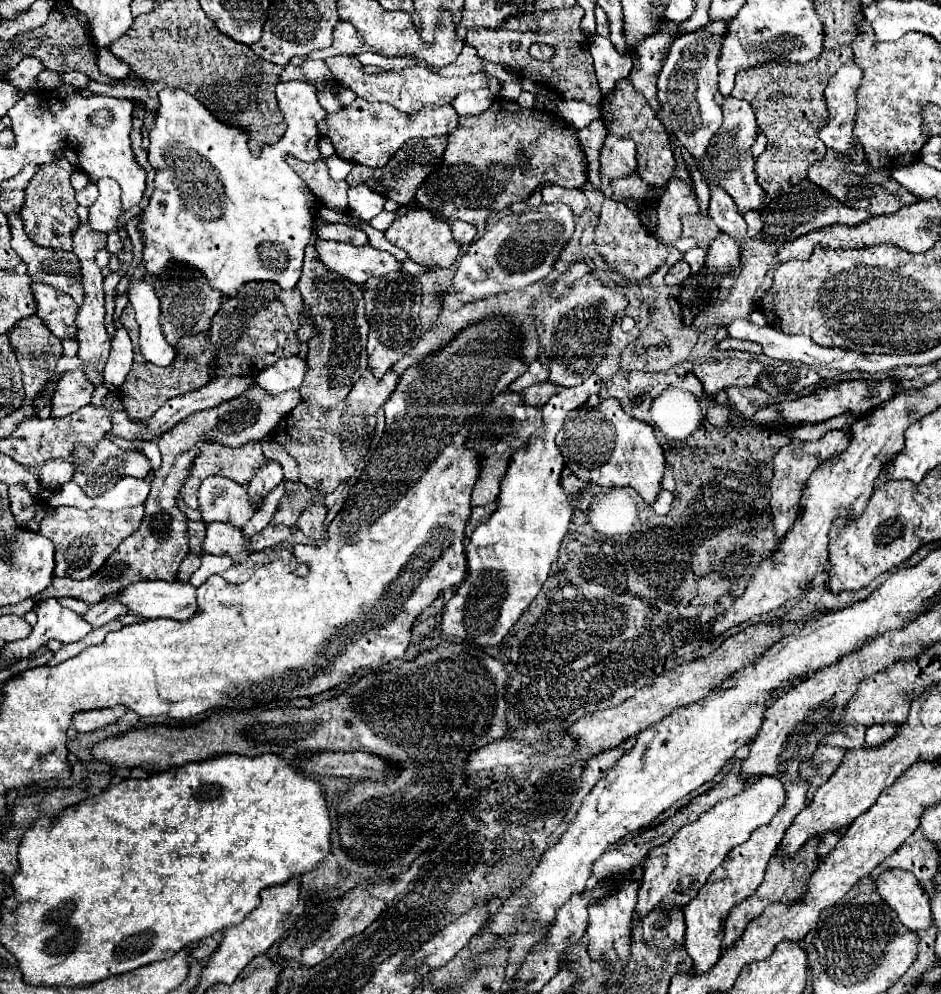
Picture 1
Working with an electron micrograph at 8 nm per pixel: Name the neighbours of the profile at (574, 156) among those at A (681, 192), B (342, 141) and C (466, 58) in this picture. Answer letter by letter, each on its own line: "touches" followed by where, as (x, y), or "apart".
A: apart
B: touches (455, 127)
C: apart

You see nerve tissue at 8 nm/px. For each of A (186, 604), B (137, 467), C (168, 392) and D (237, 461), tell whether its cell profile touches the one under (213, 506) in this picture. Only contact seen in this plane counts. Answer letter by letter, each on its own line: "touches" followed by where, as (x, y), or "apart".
A: apart
B: apart
C: apart
D: touches (216, 475)

